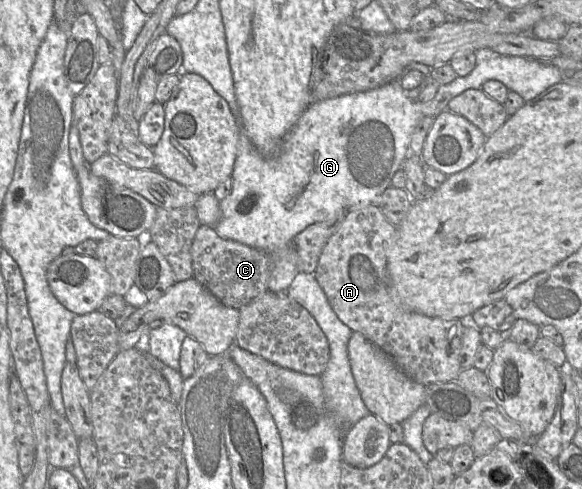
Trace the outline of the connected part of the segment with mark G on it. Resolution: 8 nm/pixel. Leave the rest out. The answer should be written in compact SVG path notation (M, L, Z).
M488 52L488 54L485 55L484 59L482 59L480 62L477 62L475 68L472 70L471 73L463 77L457 76L449 84L440 85L434 98L428 102L421 102L418 99L410 99L407 95L403 93L403 88L400 84L400 79L396 79L388 84L385 84L373 90L342 95L336 98L312 103L300 116L294 127L287 133L281 144L279 153L275 156L261 155L257 151L247 134L243 130L241 130L240 126L238 153L234 164L233 172L230 176L232 180L232 191L225 199L220 201L221 219L215 225L216 233L219 237L223 239L237 241L247 246L266 252L270 256L272 261L272 271L268 281L268 291L275 293L287 292L287 287L290 286L293 279L297 276L298 273L300 273L296 266L297 254L293 246L294 237L312 224L330 220L341 214L345 214L346 216L349 212L361 209L372 204L378 204L378 201L380 200L380 197L382 196L383 192L391 186L391 181L394 174L399 169L402 169L405 160L410 155L410 142L412 134L418 124L425 117L436 118L442 111L448 110L448 103L452 98L460 95L468 89L480 89L482 88L483 84L489 80L498 80L502 82L508 90L518 93L524 99L525 102L528 102L537 97L545 90L547 90L548 88L550 88L551 86L560 83L562 81L562 74L557 67L552 66L539 59L521 56L505 56L497 52Z

